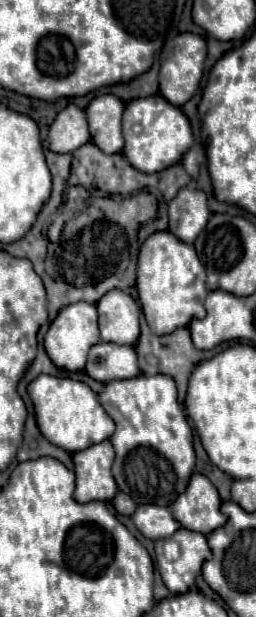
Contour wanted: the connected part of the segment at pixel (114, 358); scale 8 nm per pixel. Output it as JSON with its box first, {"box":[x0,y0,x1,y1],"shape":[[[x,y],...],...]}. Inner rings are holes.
{"box":[86,343,138,383],"shape":[[[96,343],[90,349],[86,373],[102,383],[112,379],[128,379],[138,375],[138,357],[134,347],[116,345],[116,343]]]}

